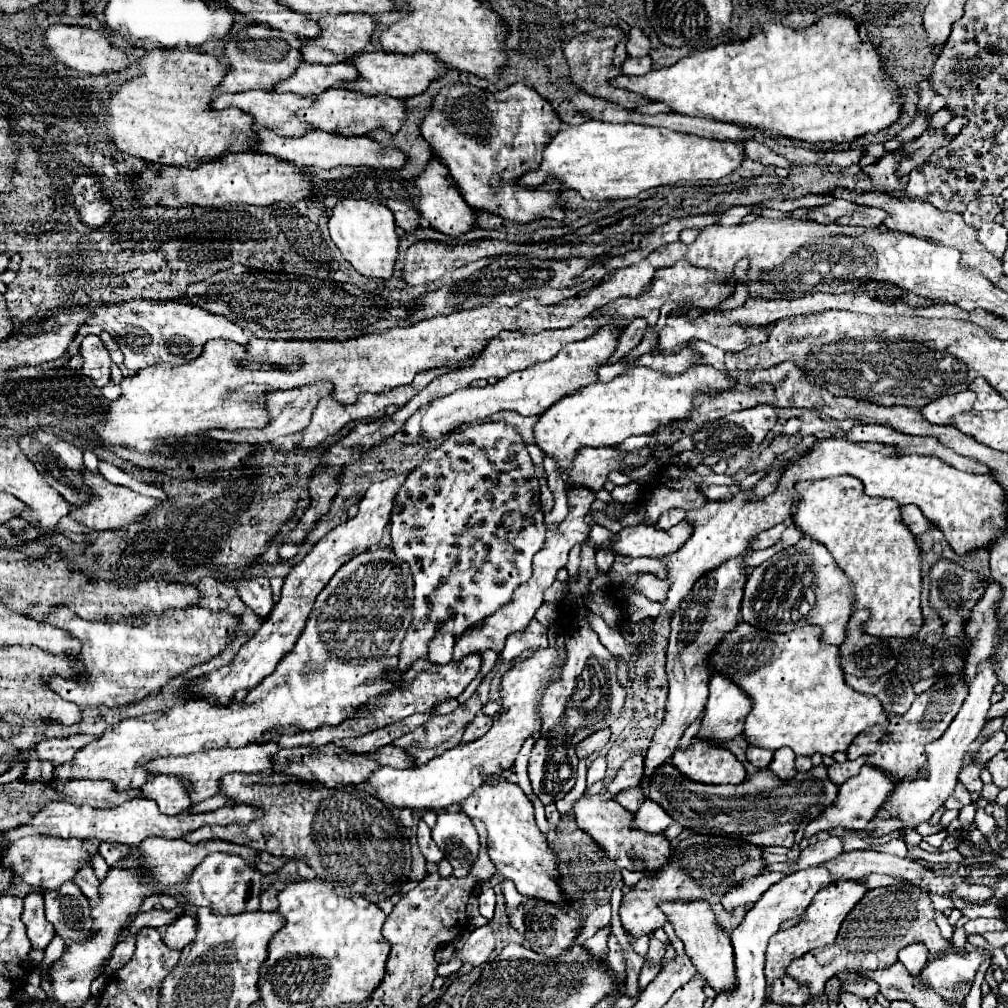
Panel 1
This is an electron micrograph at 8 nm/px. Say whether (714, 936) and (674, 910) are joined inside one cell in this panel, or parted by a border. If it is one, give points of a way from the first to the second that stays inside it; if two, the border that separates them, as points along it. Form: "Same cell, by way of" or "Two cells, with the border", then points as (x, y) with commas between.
Same cell, by way of (692, 928)

